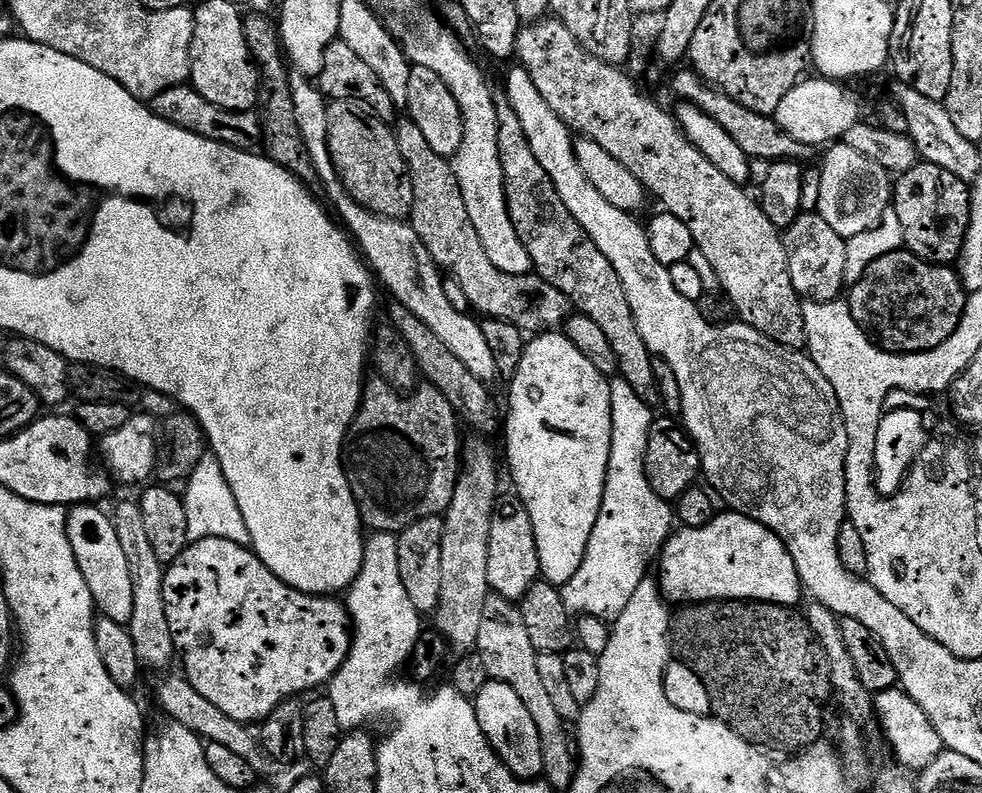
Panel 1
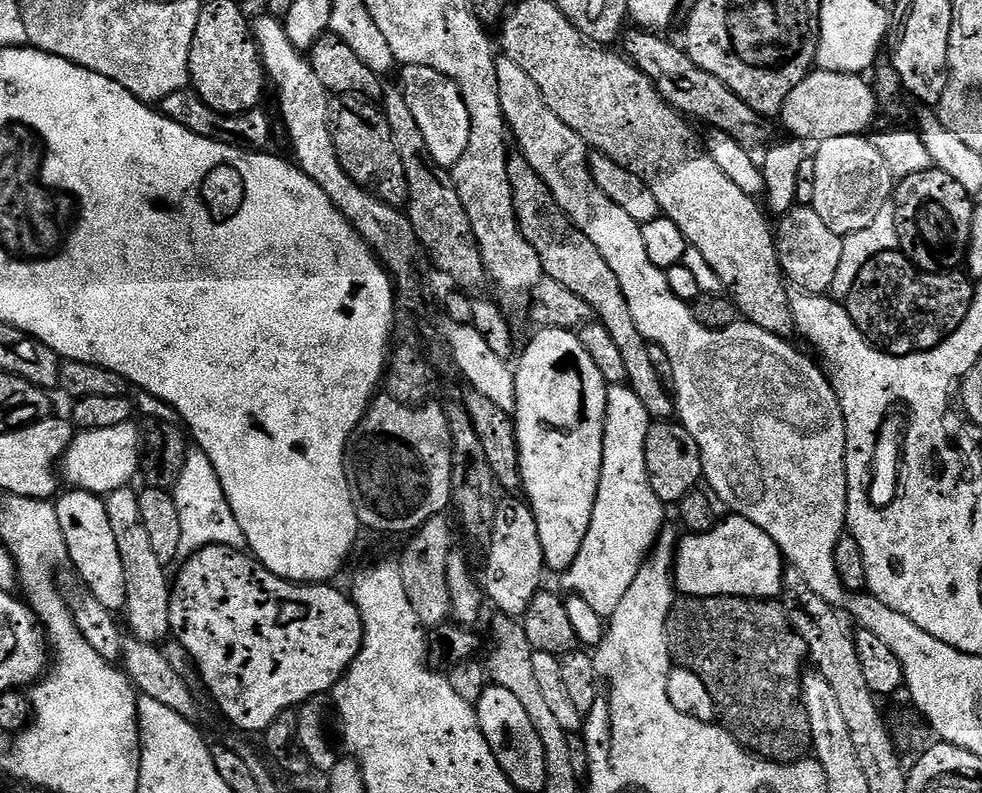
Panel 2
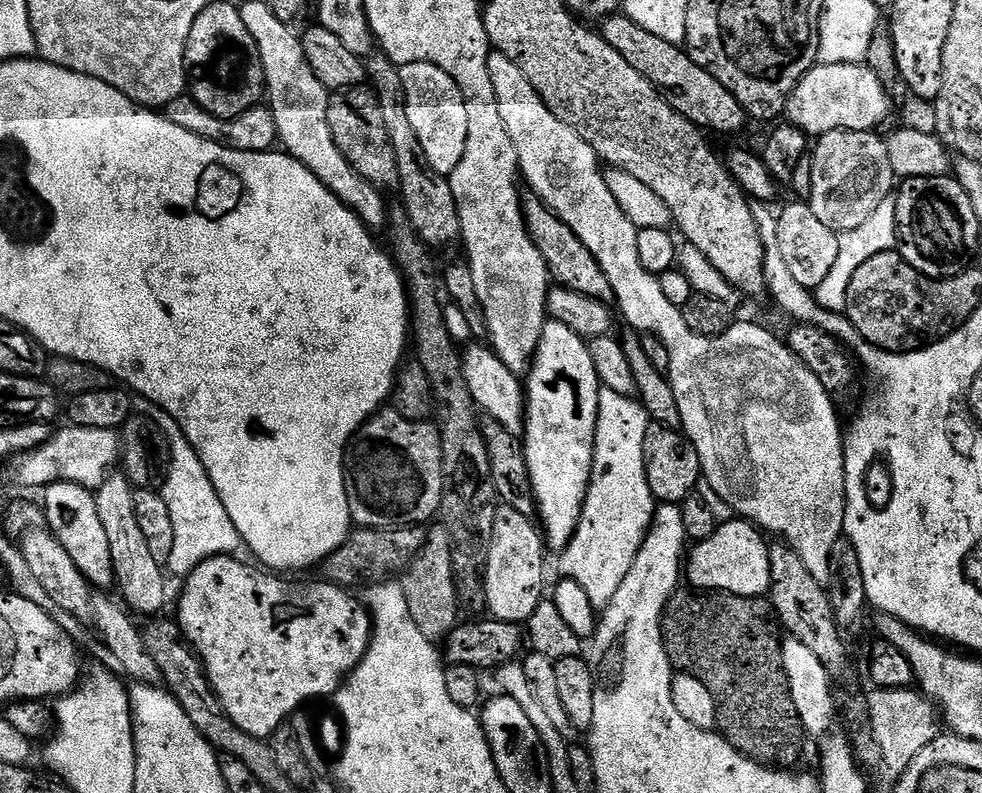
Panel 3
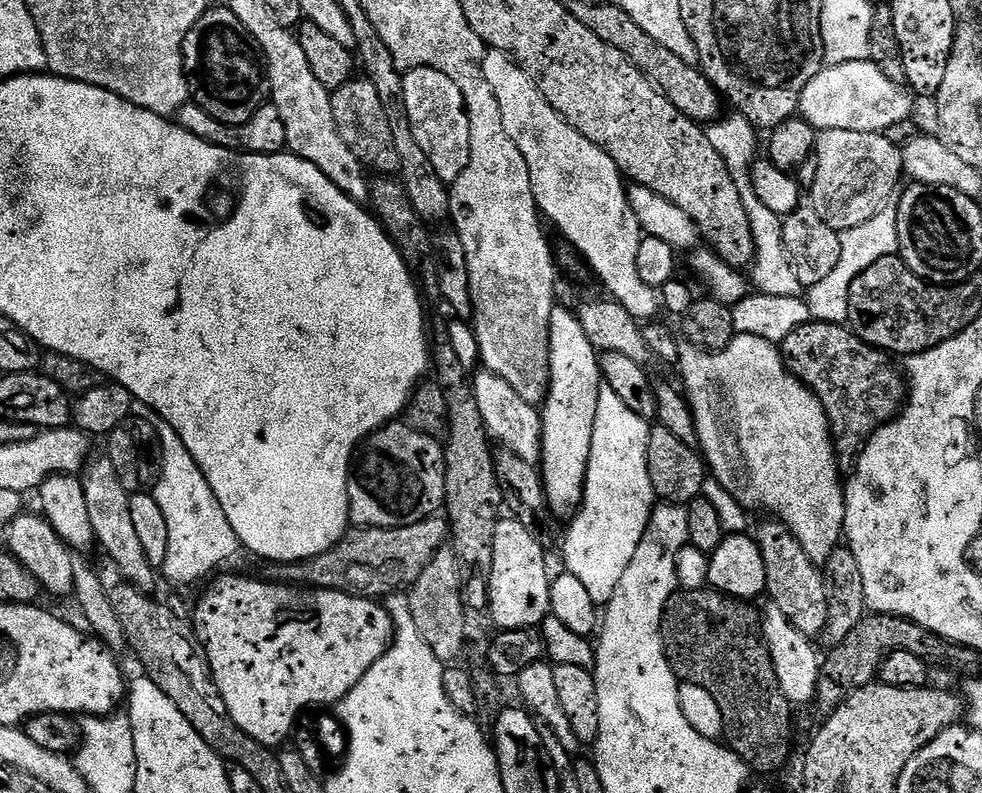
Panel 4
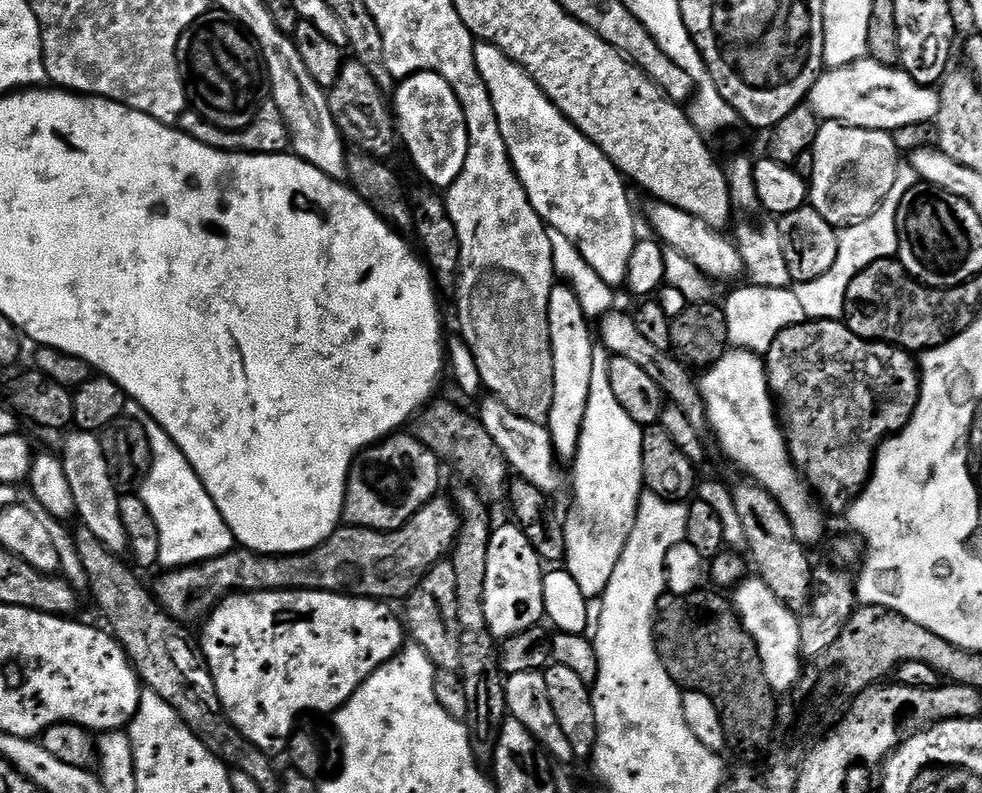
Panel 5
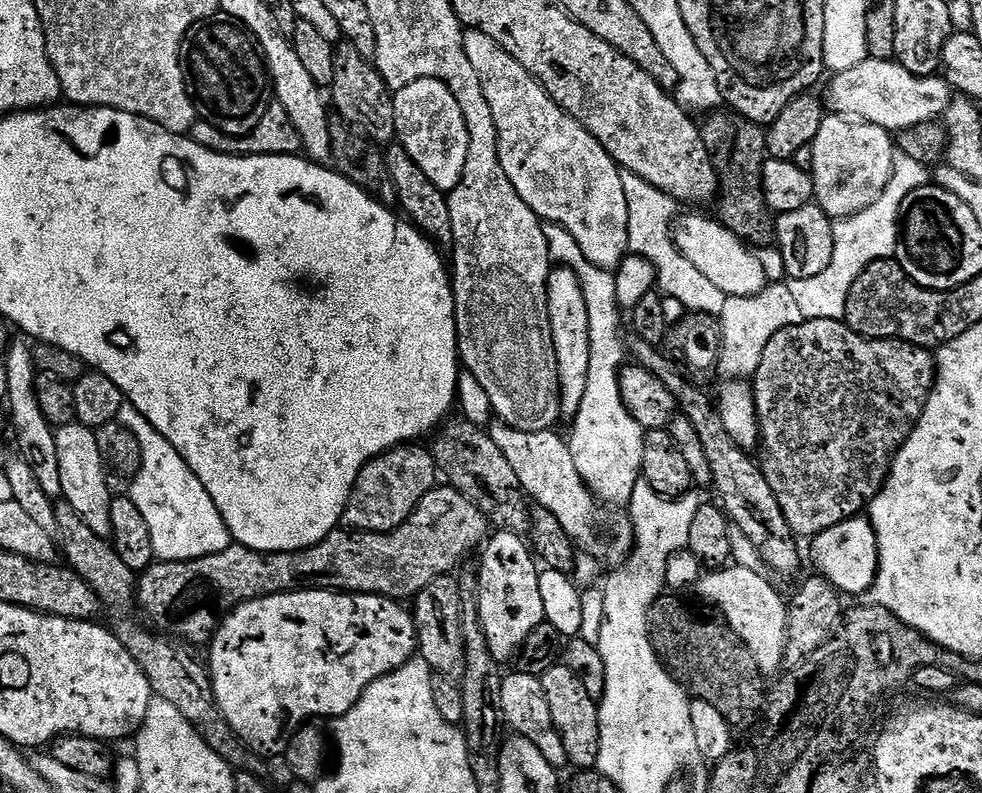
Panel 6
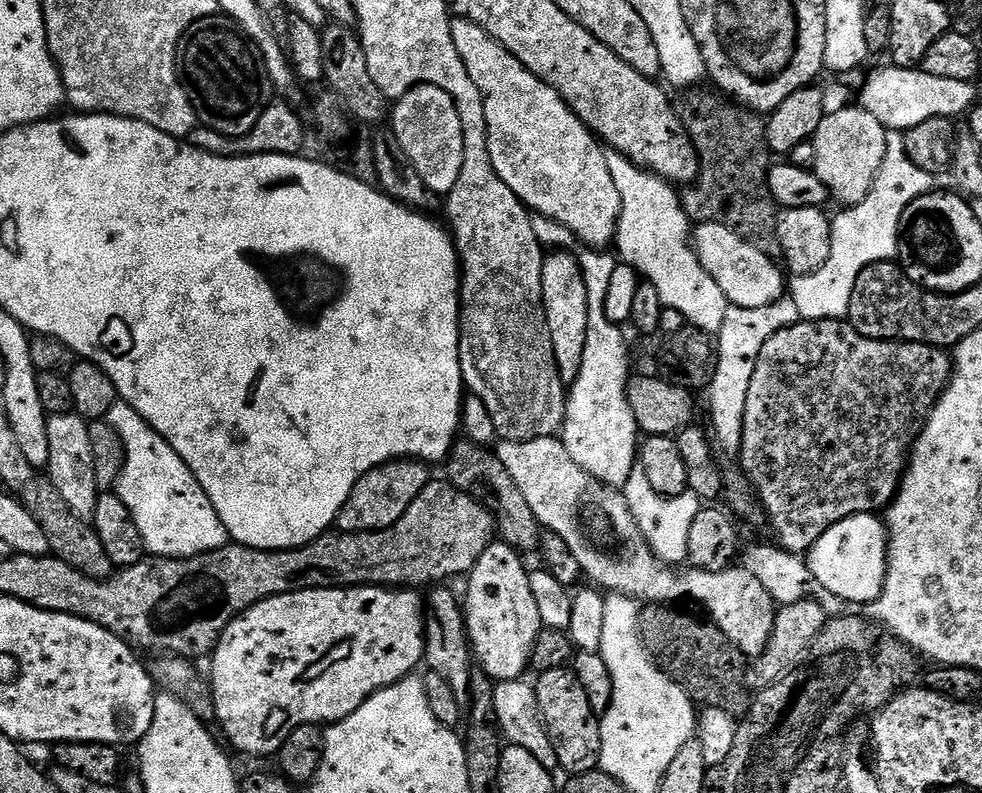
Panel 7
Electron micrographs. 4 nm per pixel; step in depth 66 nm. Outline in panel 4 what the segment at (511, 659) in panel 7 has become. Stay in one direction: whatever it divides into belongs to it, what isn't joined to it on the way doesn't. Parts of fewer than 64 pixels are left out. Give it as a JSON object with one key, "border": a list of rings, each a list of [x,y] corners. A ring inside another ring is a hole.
{"border":[[[511,518],[496,521],[494,530],[494,558],[490,566],[490,598],[492,623],[497,629],[534,628],[550,615],[551,588],[548,564],[544,561],[546,549],[534,542],[534,534]]]}

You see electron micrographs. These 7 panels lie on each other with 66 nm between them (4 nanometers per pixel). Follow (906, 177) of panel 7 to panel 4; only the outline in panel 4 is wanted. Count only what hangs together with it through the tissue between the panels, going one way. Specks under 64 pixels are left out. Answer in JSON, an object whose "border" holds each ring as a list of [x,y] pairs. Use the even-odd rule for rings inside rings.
{"border":[[[896,189],[891,194],[887,203],[880,208],[878,214],[863,223],[862,226],[852,227],[848,231],[840,233],[840,250],[838,265],[833,273],[821,282],[810,288],[806,294],[806,303],[811,317],[819,323],[843,324],[848,321],[849,316],[849,288],[858,274],[865,272],[874,262],[882,257],[897,255],[899,244],[897,242],[897,206],[901,202],[901,189]]]}

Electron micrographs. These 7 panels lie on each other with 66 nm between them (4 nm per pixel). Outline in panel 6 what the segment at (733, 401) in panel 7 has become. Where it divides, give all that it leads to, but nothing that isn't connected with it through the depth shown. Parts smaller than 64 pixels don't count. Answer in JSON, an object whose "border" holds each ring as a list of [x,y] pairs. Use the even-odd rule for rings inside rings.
{"border":[[[774,282],[758,295],[725,297],[718,319],[722,326],[723,348],[717,371],[727,381],[736,382],[755,375],[762,352],[774,334],[790,326],[800,325],[805,318],[787,283]]]}

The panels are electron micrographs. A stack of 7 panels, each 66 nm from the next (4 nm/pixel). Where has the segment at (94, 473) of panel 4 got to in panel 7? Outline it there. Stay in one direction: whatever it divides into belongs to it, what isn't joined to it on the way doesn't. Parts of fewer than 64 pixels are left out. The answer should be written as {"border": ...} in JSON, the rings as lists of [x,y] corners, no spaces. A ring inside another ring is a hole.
{"border":[[[75,412],[49,415],[46,435],[50,437],[50,462],[46,469],[47,479],[56,487],[66,506],[86,521],[91,521],[100,504],[102,489],[94,478],[94,449],[90,446],[89,421]]]}

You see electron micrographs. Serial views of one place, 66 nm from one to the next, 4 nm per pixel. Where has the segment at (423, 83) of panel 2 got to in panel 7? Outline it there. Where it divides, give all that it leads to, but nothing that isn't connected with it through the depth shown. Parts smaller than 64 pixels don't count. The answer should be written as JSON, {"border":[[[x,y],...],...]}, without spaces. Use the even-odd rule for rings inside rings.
{"border":[[[419,84],[397,99],[390,110],[392,135],[402,145],[402,150],[410,157],[414,168],[433,193],[446,196],[458,182],[465,158],[465,138],[457,107],[450,94],[440,87]]]}

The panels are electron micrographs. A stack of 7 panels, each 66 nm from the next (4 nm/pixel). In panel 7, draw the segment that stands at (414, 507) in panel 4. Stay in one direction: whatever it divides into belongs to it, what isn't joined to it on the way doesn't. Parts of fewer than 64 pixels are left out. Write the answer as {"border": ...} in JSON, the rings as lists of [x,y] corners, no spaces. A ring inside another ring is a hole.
{"border":[[[401,458],[370,470],[354,490],[350,490],[350,498],[346,498],[346,506],[342,506],[335,527],[342,532],[377,532],[394,526],[394,522],[410,510],[410,502],[429,484],[428,468],[425,461]]]}

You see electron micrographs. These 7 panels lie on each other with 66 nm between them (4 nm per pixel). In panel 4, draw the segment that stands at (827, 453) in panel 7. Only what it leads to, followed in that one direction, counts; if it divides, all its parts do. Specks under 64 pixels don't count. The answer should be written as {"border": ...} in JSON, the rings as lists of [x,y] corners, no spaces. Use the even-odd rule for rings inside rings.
{"border":[[[809,322],[798,326],[783,340],[782,355],[788,371],[798,377],[822,402],[828,416],[828,427],[832,429],[832,442],[841,457],[855,457],[880,425],[896,419],[905,403],[906,380],[901,369],[899,372],[892,365],[893,357],[873,348],[865,340],[859,340],[856,333],[843,324]]]}

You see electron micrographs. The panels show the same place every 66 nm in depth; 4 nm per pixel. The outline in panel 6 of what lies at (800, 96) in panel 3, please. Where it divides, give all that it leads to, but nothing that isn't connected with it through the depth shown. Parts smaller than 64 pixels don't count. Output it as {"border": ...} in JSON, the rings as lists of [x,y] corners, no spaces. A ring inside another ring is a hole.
{"border":[[[869,57],[852,70],[837,73],[832,80],[828,102],[835,113],[853,119],[864,120],[870,122],[872,125],[882,126],[883,129],[891,132],[899,132],[907,128],[907,126],[914,126],[920,122],[943,117],[952,99],[951,84],[943,77],[937,75],[924,77],[912,75],[894,60]]]}

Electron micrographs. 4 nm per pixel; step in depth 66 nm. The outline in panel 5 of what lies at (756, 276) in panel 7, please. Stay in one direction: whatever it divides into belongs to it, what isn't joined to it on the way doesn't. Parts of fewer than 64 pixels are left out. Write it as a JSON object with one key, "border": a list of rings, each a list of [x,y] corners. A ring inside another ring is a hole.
{"border":[[[656,202],[651,206],[653,208],[646,213],[646,219],[654,236],[656,232],[655,239],[665,249],[694,262],[694,266],[698,266],[698,270],[702,270],[705,276],[716,282],[736,280],[739,276],[745,275],[740,249],[729,237],[729,241],[724,237],[723,231],[706,226],[706,222],[702,222],[702,218],[694,218],[694,214],[686,214],[686,210],[678,210],[669,204]]]}

